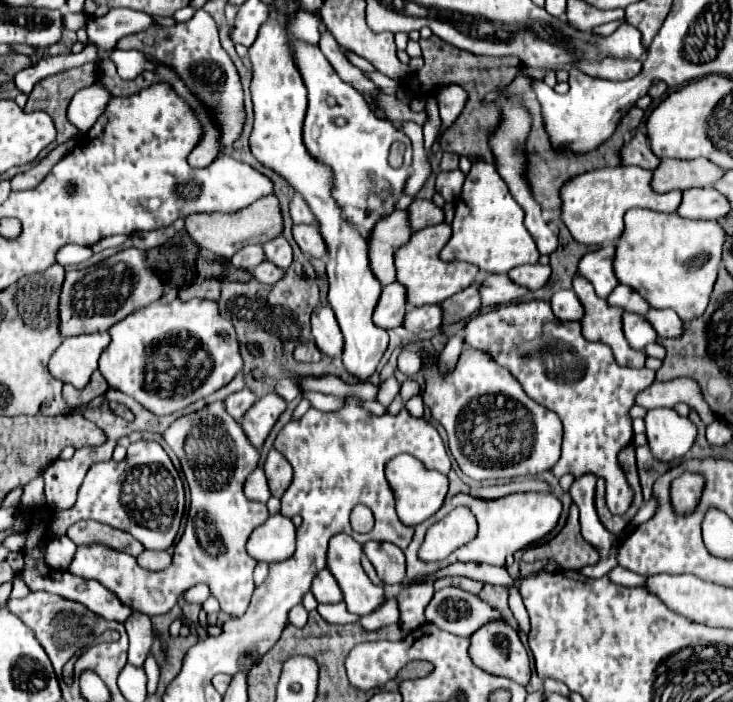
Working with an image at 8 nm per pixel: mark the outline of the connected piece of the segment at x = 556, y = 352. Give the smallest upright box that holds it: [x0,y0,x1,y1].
[465,300,653,514]

